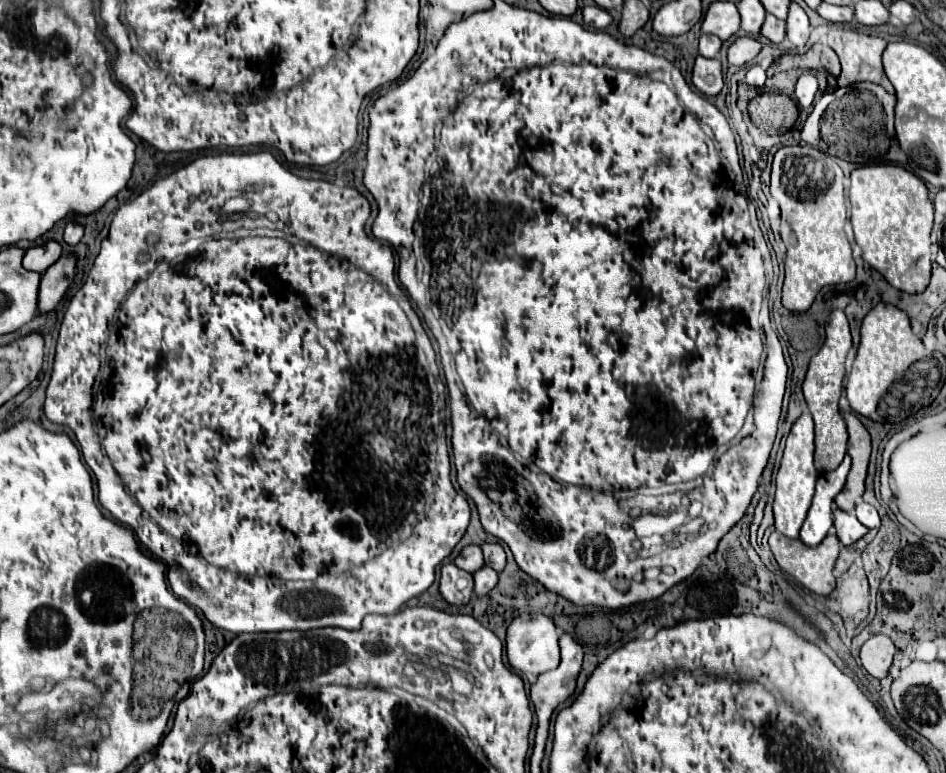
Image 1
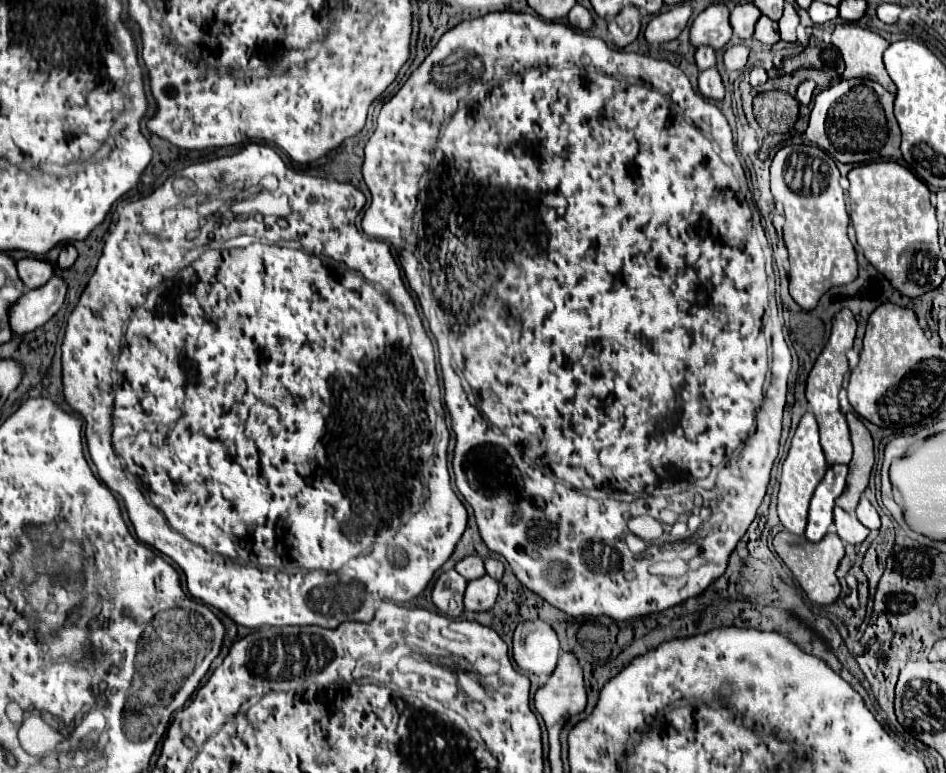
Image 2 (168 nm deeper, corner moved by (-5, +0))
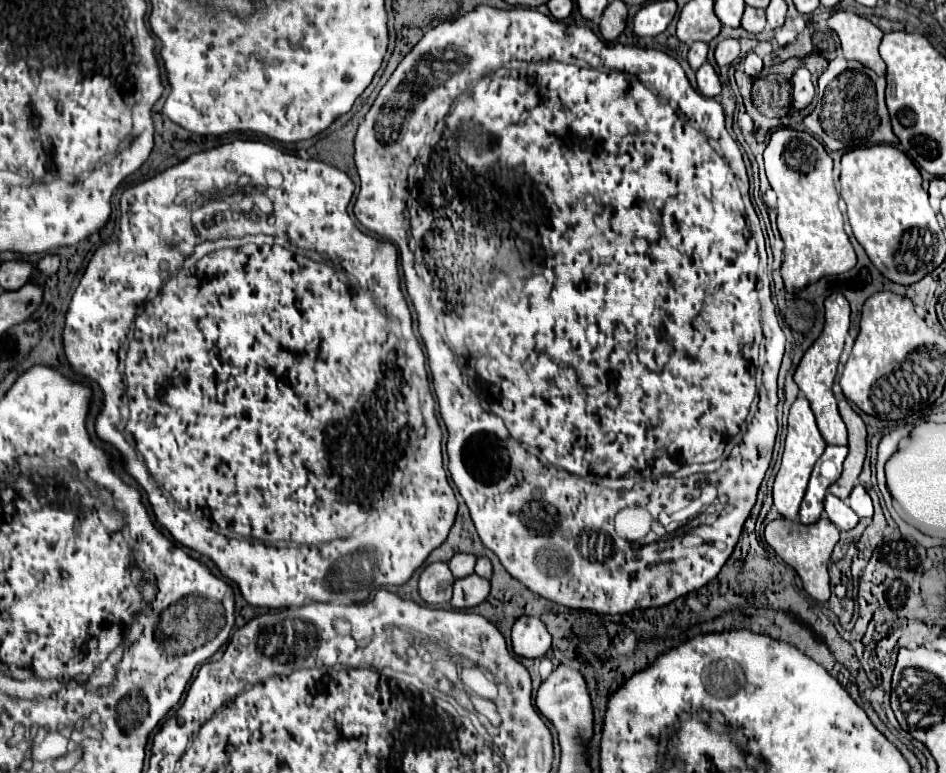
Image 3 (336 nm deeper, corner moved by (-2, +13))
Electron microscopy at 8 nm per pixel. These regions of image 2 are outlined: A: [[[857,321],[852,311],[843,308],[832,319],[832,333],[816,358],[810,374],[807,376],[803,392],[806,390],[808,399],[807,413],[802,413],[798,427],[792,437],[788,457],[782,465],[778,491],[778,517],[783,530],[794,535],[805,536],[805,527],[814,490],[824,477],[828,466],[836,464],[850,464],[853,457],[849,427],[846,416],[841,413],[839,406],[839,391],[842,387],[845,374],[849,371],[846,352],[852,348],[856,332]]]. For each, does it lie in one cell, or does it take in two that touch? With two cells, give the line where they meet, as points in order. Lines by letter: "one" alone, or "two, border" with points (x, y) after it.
A: two, border (808, 409), (812, 412), (819, 427), (819, 442), (828, 465)

